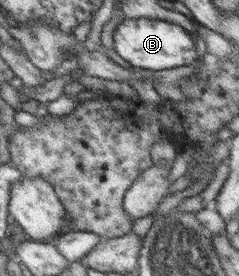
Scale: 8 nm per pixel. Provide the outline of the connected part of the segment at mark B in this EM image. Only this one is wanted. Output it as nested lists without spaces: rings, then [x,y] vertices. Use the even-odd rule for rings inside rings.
[[[125,19],[114,34],[114,50],[133,69],[159,71],[193,64],[195,48],[189,32],[157,19]]]

